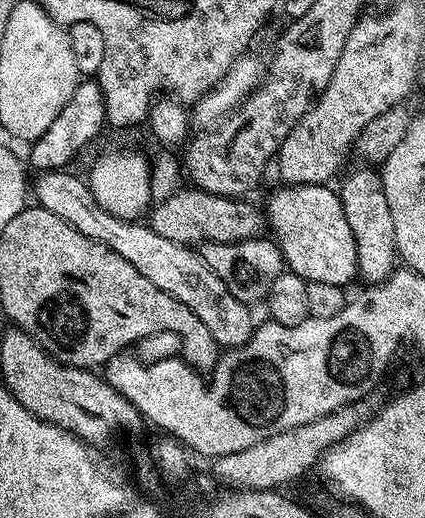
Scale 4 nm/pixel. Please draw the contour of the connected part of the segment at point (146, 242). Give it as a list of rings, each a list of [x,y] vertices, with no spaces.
[[[71,169],[45,170],[35,175],[31,183],[30,190],[34,195],[35,205],[46,208],[46,212],[54,212],[54,216],[62,216],[66,224],[78,228],[82,236],[90,236],[90,240],[98,240],[98,244],[106,244],[122,260],[130,260],[150,284],[155,284],[157,288],[162,288],[174,300],[186,304],[202,324],[206,324],[206,332],[214,336],[217,347],[231,348],[246,344],[250,340],[254,327],[250,322],[249,303],[238,300],[230,288],[206,264],[203,253],[199,249],[183,246],[174,240],[166,240],[154,232],[151,225],[140,220],[129,220],[119,218],[106,212],[92,195],[91,188],[87,181],[76,174],[71,174]]]

